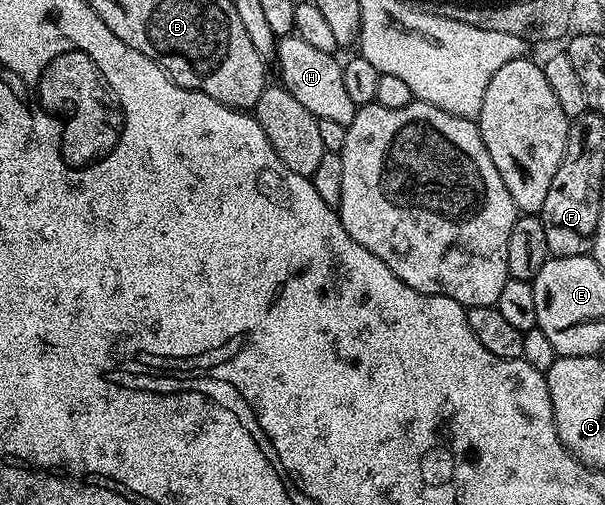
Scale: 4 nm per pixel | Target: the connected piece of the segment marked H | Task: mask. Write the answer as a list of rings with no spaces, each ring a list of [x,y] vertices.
[[[296,35],[280,38],[277,42],[275,54],[275,66],[281,72],[280,84],[285,86],[307,111],[311,111],[316,117],[331,119],[334,123],[343,123],[346,127],[355,119],[358,106],[351,103],[343,84],[342,62],[327,51],[319,51],[316,47],[310,47],[303,43],[303,39]]]

